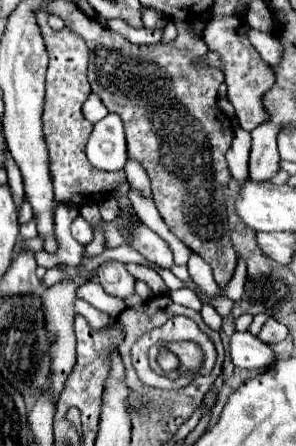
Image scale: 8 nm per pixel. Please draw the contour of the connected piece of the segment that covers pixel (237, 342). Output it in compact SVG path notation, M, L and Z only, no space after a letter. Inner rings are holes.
M234 332L230 336L230 358L238 368L258 370L266 370L276 360L272 348L250 332Z

